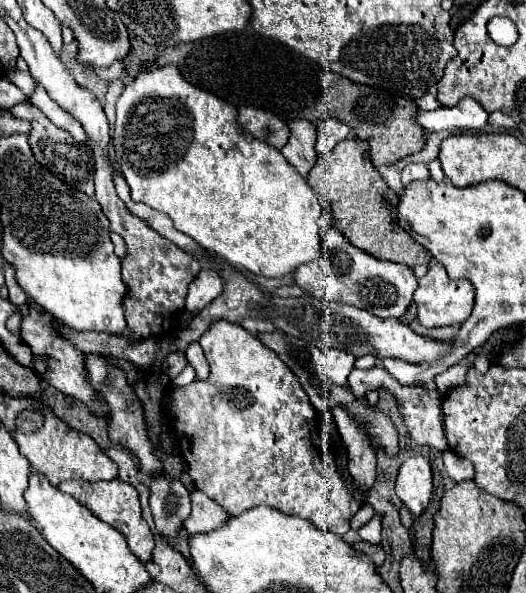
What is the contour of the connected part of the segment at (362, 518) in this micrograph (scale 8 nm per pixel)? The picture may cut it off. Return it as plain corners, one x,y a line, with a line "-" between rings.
364,504
364,506
362,506
362,508
352,516
352,520
350,520
352,530
358,530
360,526
364,526
372,516
374,516
374,508
372,508
370,504

